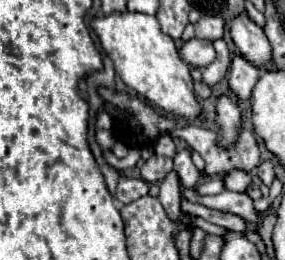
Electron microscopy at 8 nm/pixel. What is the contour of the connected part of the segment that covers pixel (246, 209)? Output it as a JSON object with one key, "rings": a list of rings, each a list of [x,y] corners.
{"rings":[[[187,188],[183,192],[183,198],[191,200],[191,202],[199,202],[207,208],[215,208],[215,210],[221,210],[221,212],[241,216],[243,220],[247,220],[247,230],[251,230],[251,232],[259,230],[259,214],[253,208],[253,200],[247,194],[237,194],[237,192],[231,192],[231,190],[223,190],[217,196],[197,196],[191,188]]]}

